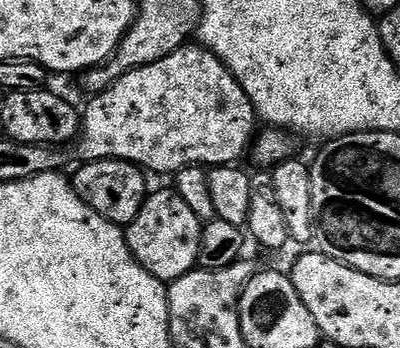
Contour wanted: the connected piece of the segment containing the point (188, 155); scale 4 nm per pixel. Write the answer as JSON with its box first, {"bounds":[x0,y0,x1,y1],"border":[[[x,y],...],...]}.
{"bounds":[77,46,257,174],"border":[[[184,46],[177,49],[173,54],[169,54],[165,58],[161,58],[157,62],[153,62],[149,66],[141,66],[134,68],[133,71],[127,72],[113,85],[105,91],[92,95],[91,100],[87,104],[87,109],[81,112],[81,127],[77,137],[77,145],[79,144],[80,161],[89,160],[124,160],[130,164],[136,164],[137,167],[146,170],[148,173],[168,172],[174,174],[180,172],[183,168],[193,168],[196,166],[231,166],[236,163],[235,160],[239,155],[246,153],[250,149],[256,135],[257,117],[255,107],[249,102],[249,98],[245,94],[245,90],[241,90],[239,83],[233,78],[233,74],[212,52],[208,52],[202,46]]]}

